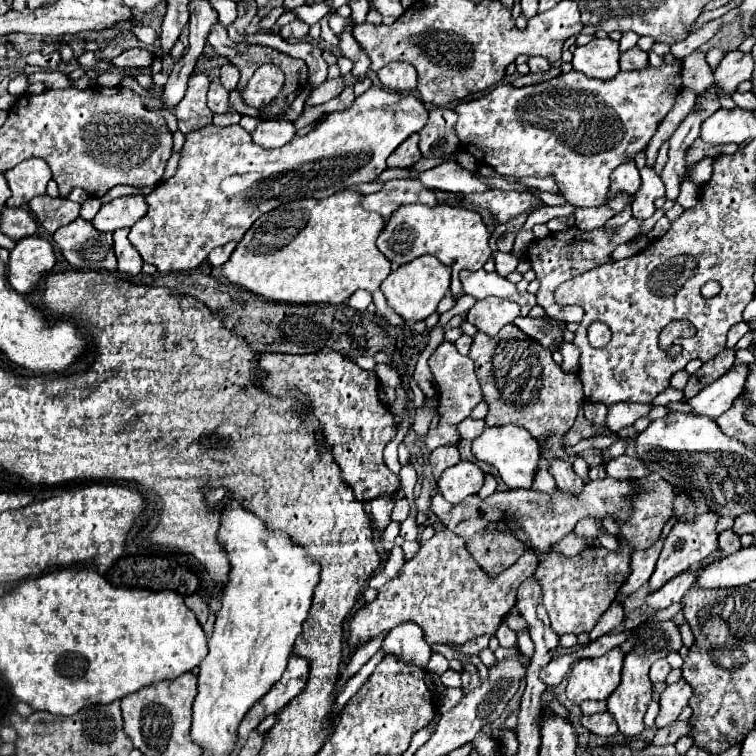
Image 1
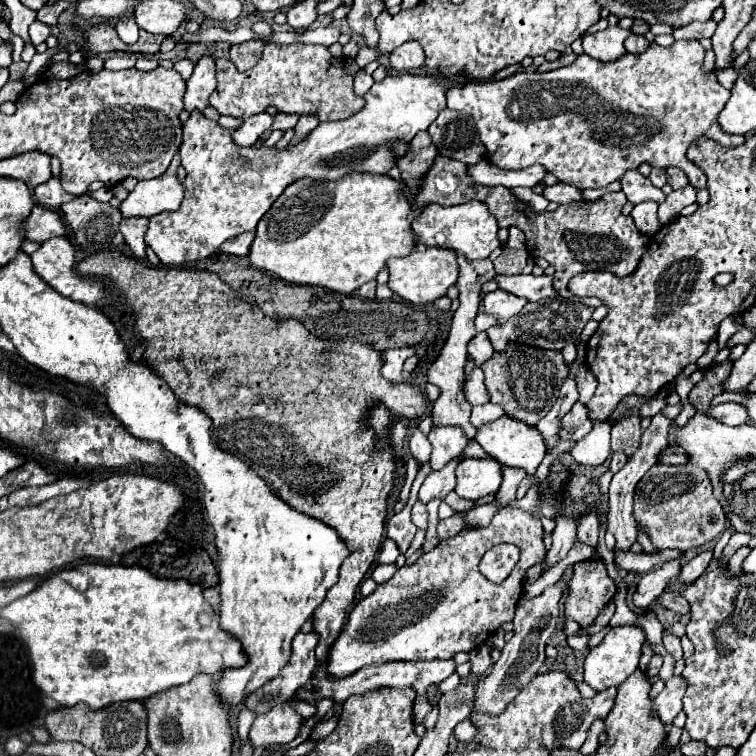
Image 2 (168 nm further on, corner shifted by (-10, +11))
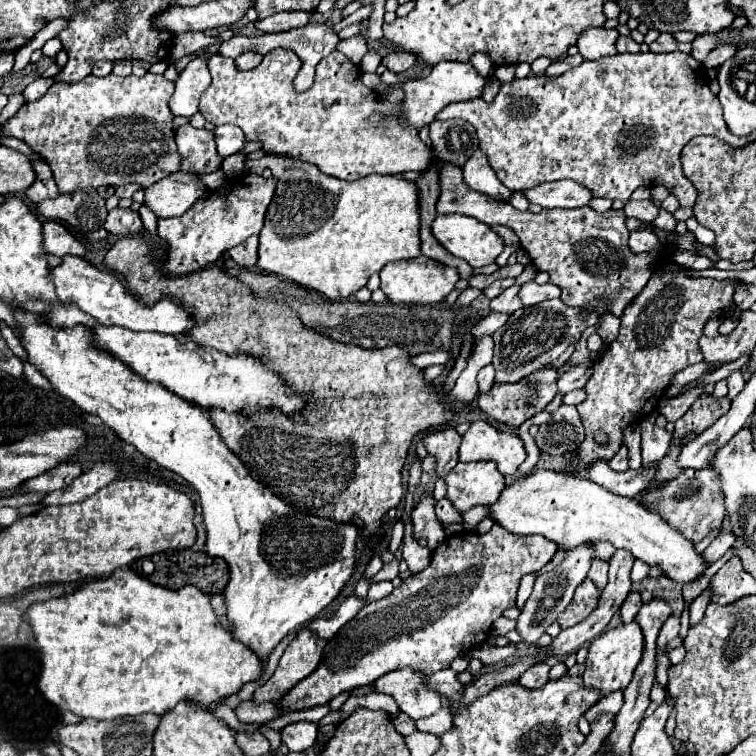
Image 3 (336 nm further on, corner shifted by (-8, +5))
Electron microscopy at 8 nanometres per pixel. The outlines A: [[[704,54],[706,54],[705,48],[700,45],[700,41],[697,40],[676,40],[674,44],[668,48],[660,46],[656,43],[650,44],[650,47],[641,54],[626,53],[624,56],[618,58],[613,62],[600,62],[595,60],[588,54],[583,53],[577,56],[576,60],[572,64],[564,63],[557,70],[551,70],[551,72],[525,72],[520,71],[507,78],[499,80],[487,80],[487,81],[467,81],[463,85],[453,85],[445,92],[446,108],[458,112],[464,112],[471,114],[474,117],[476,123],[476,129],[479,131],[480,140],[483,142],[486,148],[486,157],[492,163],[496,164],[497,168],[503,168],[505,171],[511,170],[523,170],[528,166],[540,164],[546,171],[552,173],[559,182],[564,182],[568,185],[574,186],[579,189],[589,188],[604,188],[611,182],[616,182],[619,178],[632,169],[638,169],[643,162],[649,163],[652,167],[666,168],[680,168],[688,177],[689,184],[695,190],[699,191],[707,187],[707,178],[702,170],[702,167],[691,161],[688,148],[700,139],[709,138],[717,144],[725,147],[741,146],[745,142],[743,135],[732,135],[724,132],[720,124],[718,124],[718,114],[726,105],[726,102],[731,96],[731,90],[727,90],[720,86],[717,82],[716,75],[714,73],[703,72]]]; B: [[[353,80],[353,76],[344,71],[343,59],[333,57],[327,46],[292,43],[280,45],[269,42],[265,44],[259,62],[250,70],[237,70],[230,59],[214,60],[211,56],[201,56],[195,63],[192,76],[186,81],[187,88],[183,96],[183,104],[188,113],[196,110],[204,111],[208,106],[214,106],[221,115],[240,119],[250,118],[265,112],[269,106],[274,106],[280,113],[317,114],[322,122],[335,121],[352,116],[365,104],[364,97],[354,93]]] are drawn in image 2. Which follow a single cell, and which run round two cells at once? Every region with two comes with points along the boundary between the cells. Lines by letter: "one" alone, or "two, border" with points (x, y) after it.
A: one
B: two, border (215, 60), (216, 85), (208, 98), (208, 102), (211, 105)

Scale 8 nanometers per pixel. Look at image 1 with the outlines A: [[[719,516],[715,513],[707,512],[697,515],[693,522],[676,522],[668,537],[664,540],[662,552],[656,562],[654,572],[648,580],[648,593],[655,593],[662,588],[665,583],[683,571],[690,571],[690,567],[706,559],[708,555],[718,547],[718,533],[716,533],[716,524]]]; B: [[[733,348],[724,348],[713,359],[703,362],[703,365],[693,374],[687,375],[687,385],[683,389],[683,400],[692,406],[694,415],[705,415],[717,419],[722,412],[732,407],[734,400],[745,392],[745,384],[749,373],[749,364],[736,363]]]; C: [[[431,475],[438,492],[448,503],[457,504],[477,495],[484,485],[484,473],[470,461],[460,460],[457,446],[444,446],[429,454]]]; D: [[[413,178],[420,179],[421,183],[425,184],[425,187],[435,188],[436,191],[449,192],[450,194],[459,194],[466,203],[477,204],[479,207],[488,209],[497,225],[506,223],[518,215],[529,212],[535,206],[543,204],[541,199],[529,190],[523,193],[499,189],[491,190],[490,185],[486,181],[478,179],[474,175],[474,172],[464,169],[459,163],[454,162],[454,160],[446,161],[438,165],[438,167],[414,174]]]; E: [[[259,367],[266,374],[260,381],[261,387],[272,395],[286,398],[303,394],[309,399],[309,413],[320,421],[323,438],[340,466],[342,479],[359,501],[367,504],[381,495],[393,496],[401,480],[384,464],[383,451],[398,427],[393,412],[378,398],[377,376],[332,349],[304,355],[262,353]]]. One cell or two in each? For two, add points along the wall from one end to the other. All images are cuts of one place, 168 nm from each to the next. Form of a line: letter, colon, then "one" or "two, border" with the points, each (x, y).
A: one
B: two, border (735, 362), (720, 377), (710, 382), (696, 395), (687, 400)
C: two, border (460, 461), (450, 466), (437, 482)
D: two, border (490, 190), (485, 190), (481, 193), (462, 193), (460, 195)
E: one

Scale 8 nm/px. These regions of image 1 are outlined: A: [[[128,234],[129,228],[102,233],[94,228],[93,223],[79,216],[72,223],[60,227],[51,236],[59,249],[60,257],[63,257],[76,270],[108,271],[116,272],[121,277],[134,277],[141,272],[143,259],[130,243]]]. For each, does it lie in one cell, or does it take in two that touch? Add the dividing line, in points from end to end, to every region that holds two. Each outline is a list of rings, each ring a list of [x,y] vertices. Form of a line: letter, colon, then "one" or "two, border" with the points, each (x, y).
A: two, border (113, 232), (112, 248), (116, 259), (116, 271)

